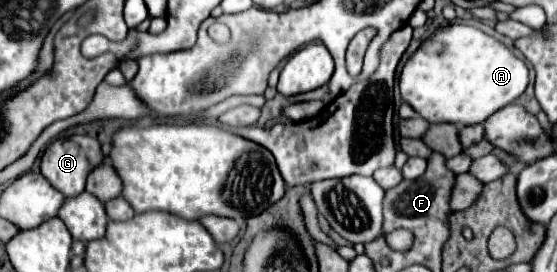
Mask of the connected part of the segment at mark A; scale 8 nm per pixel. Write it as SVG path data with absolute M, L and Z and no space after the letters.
M448 25L426 39L406 61L398 87L402 99L428 123L476 125L514 103L528 85L528 67L498 39L470 25Z

